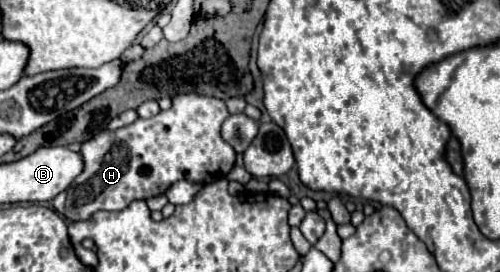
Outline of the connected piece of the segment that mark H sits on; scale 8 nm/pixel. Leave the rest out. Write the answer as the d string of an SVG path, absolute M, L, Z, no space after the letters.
M179 93L173 97L173 105L167 111L159 111L155 117L137 119L135 123L121 127L117 131L101 131L87 139L81 147L85 161L83 173L69 185L67 191L53 199L53 207L71 221L81 221L91 217L95 211L121 211L133 201L147 201L155 195L163 195L173 183L187 179L195 183L211 183L223 179L235 165L235 149L221 137L221 125L229 117L225 101L199 95L199 93Z

